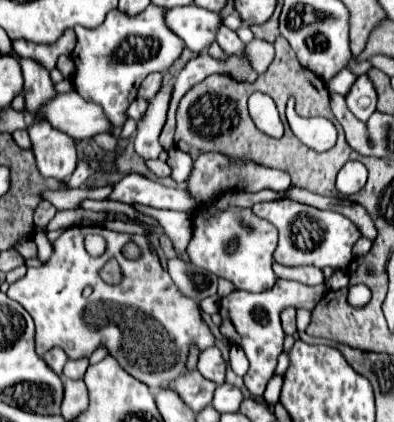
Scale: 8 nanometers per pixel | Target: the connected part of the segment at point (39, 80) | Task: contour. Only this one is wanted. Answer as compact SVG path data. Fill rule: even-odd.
M18 56L18 62L22 68L22 76L24 76L26 108L34 112L46 100L50 100L56 94L56 90L54 90L48 70L40 62L36 62L32 58L22 58L22 56Z

